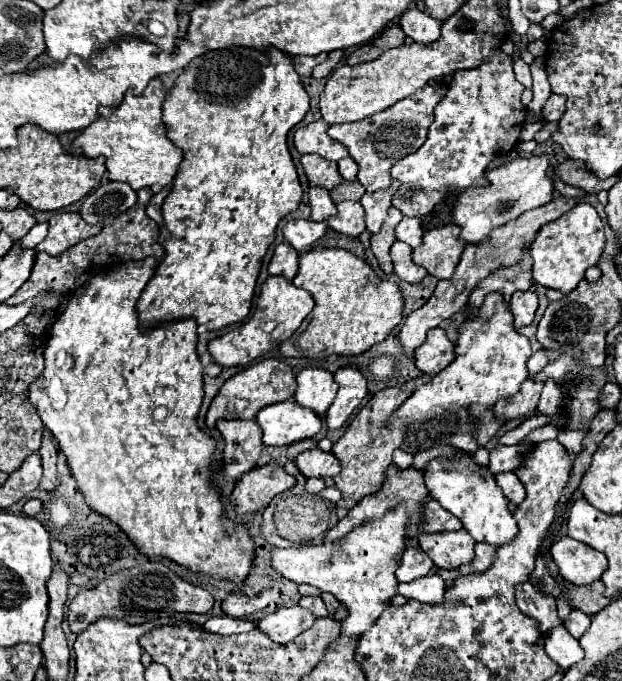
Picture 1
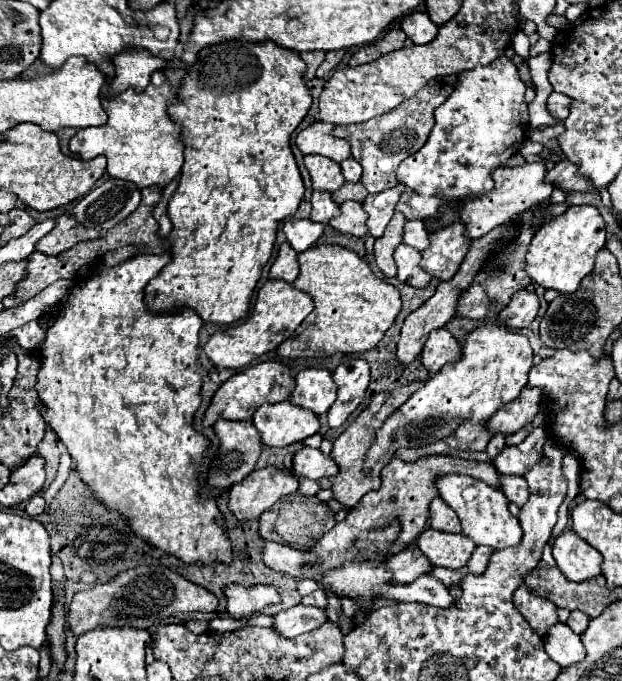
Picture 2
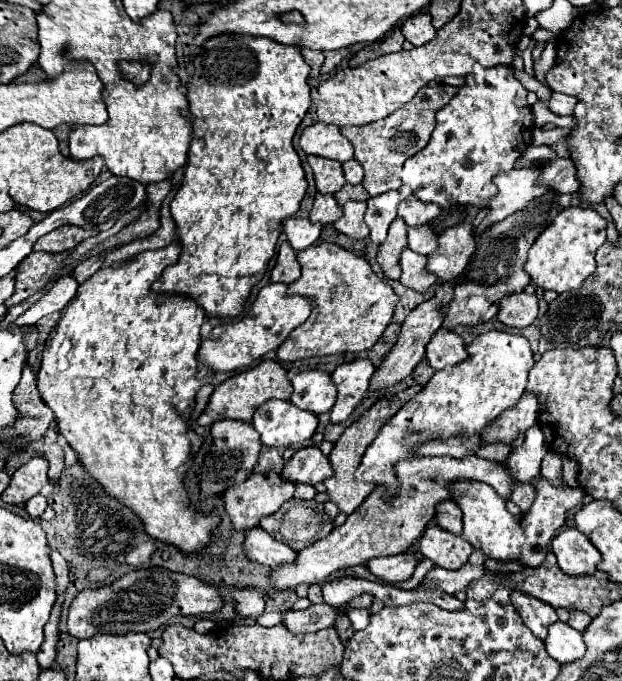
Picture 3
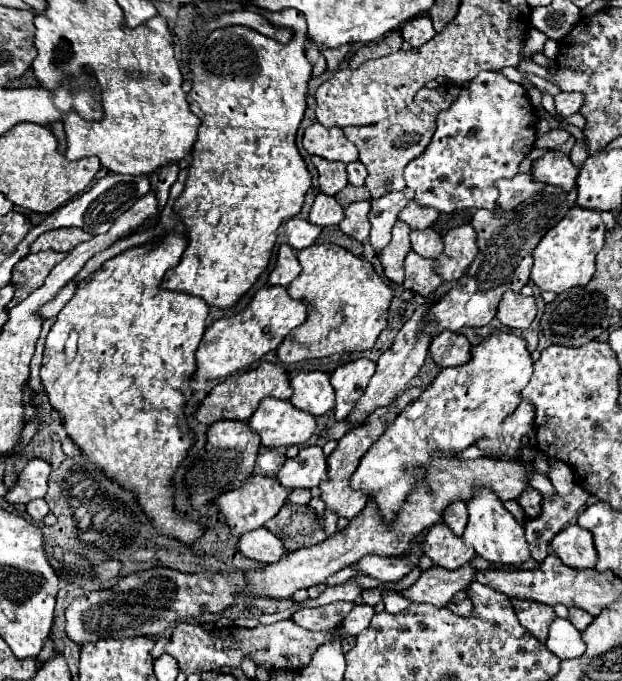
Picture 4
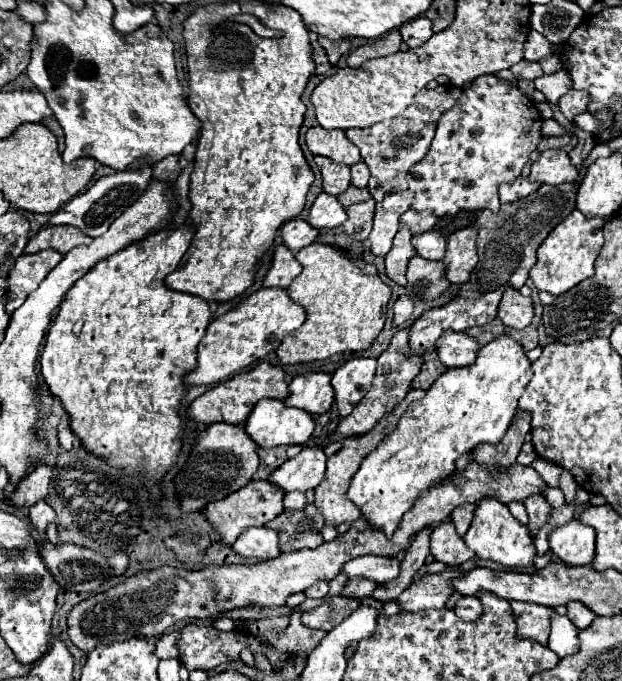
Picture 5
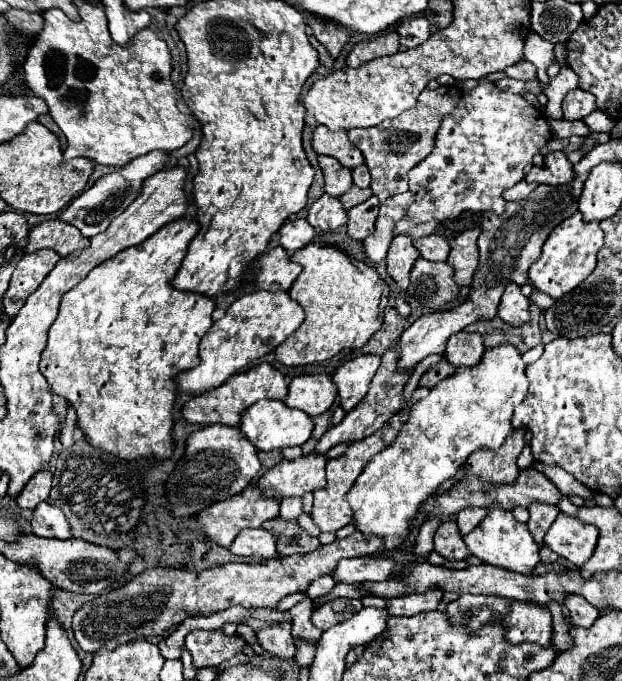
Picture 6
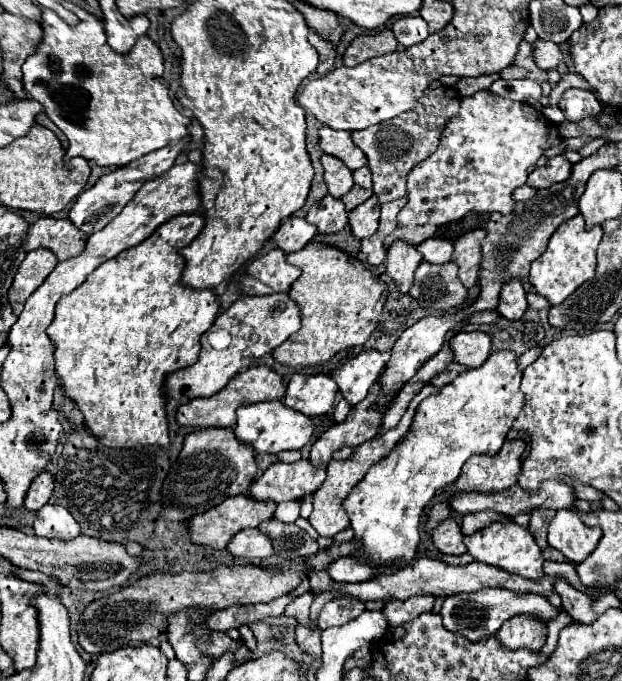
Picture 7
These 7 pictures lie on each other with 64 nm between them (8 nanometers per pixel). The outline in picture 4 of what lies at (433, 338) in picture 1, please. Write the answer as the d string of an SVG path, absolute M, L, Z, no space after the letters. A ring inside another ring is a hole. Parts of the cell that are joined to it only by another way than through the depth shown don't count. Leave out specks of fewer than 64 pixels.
M442 330L432 340L428 352L438 368L460 366L460 364L466 364L470 360L470 342L462 334Z

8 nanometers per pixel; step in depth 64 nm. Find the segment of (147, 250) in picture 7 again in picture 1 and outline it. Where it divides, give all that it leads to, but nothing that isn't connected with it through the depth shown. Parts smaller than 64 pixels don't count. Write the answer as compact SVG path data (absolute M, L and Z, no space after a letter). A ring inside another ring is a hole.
M148 258L148 260L140 260L136 264L118 264L112 266L110 270L90 278L86 282L86 286L82 286L80 290L76 290L72 294L72 298L68 300L64 312L60 314L58 322L54 322L52 332L48 336L46 342L46 350L44 350L44 360L46 360L46 368L40 374L38 380L34 380L30 384L30 392L28 398L30 402L36 406L44 426L54 434L54 438L58 440L58 450L66 456L68 468L78 484L78 490L84 498L84 502L98 512L100 516L112 520L112 524L116 524L126 536L128 540L148 558L170 558L172 562L196 572L196 574L206 574L206 576L214 576L214 578L222 578L222 580L232 580L238 588L242 586L242 582L246 580L246 576L250 574L250 568L254 566L254 558L256 558L256 544L246 528L246 524L234 524L232 520L228 520L222 502L220 502L220 492L212 486L212 454L216 450L216 440L212 436L208 436L206 432L200 432L198 428L198 412L200 412L200 404L204 398L202 392L202 376L204 376L204 368L200 364L200 358L196 354L196 322L192 318L182 320L182 322L172 322L166 326L156 326L148 332L140 332L138 328L138 314L136 314L136 300L140 298L146 282L152 278L154 274L154 266L158 264L156 258ZM158 408L166 410L166 416L154 416L154 412Z

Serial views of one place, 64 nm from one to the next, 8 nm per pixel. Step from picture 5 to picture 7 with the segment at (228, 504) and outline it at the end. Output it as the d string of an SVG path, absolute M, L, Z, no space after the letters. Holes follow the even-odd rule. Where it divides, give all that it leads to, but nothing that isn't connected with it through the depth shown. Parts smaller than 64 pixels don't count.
M240 494L240 496L232 496L228 500L224 500L222 504L218 504L216 508L210 508L208 512L194 516L190 520L190 536L196 544L200 546L208 546L208 548L216 548L216 550L224 550L226 544L230 542L230 538L240 532L242 528L258 528L260 522L270 520L274 516L276 504L274 502L264 502L264 500L254 500L248 494Z

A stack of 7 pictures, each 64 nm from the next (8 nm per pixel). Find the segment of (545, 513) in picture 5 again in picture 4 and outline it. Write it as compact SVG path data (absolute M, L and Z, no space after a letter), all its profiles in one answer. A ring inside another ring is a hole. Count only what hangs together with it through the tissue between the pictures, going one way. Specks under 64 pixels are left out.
M528 486L528 488L516 498L516 502L522 506L522 510L526 512L528 518L532 518L532 516L536 516L536 512L540 512L540 500L542 500L540 492L534 490L532 486Z

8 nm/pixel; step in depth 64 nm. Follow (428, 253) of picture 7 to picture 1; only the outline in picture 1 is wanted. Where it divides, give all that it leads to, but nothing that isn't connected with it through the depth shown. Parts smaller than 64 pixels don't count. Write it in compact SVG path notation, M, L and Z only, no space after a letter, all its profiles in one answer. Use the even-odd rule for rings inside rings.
M402 218L400 224L396 226L396 238L406 242L408 246L416 246L420 244L420 238L422 238L422 226L420 226L420 220L418 218Z

